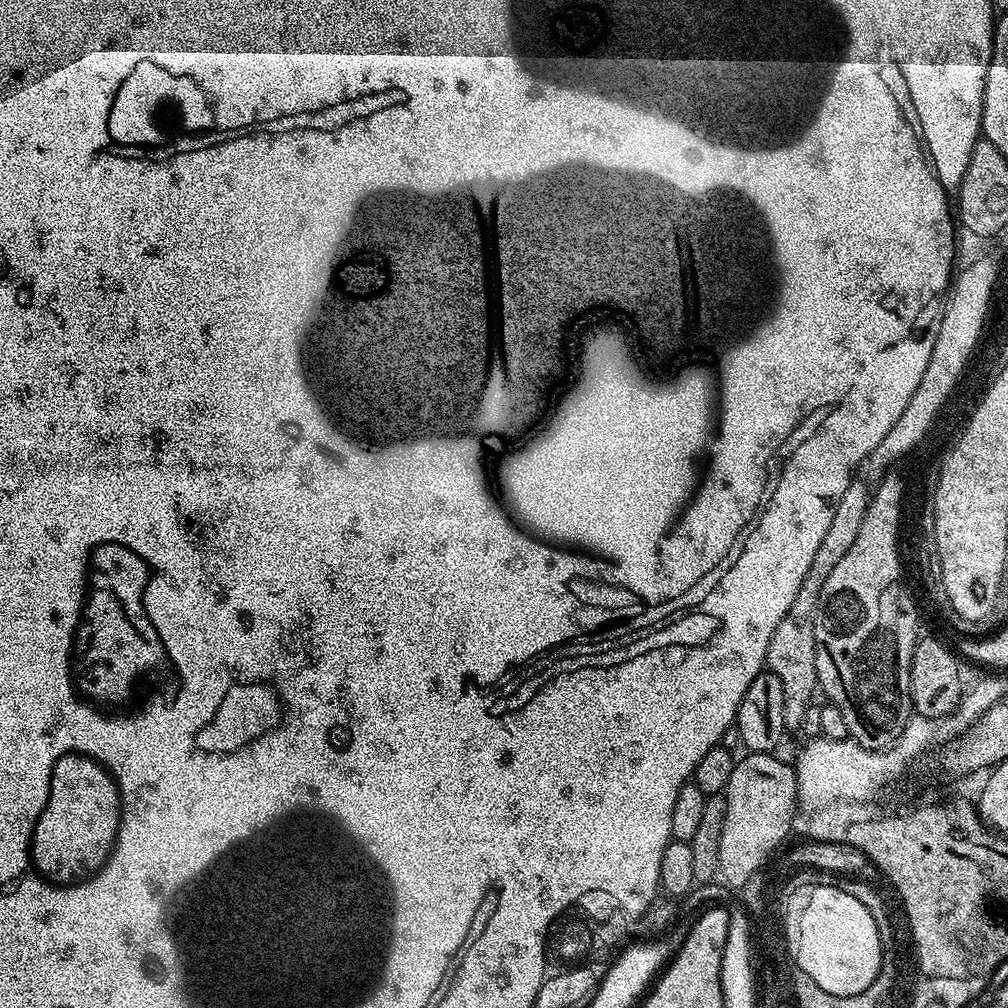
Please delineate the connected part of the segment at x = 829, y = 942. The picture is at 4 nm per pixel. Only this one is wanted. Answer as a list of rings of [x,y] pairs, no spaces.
[[[824,884],[811,889],[810,903],[802,913],[801,937],[798,939],[797,966],[810,974],[829,994],[862,994],[876,976],[881,975],[879,926],[859,895]]]

